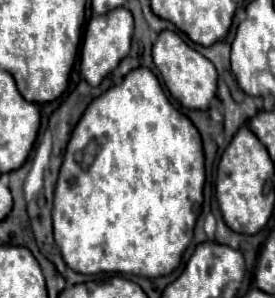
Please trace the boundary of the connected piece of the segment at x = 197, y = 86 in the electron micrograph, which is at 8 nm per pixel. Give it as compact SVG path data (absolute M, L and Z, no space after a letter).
M174 31L158 33L154 47L152 47L152 59L174 99L178 99L188 109L208 109L210 107L212 99L216 97L216 77L218 77L216 69L204 55L188 47L178 33Z

